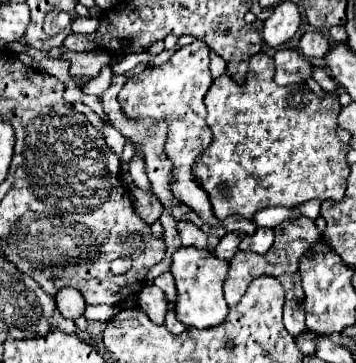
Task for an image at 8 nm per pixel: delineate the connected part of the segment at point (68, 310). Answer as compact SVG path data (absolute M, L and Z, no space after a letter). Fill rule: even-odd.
M62 289L60 295L56 295L54 299L56 299L56 305L66 319L78 319L84 315L86 303L76 289Z

